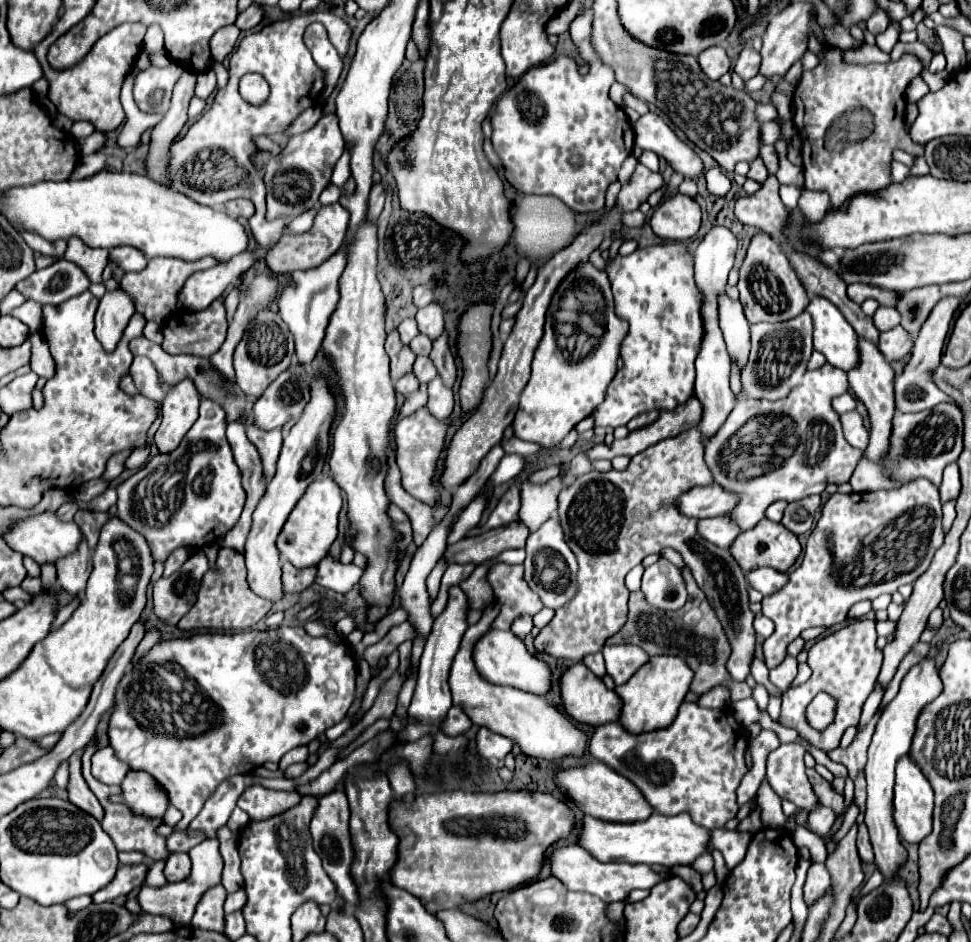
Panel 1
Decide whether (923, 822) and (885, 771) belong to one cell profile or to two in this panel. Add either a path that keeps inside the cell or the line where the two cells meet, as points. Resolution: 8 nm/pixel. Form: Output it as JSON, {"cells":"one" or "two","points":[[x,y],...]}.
{"cells":"two","points":[[902,841],[900,841],[899,833],[896,831],[896,826],[892,819],[892,797],[894,796],[896,765],[903,756],[908,755]]}

